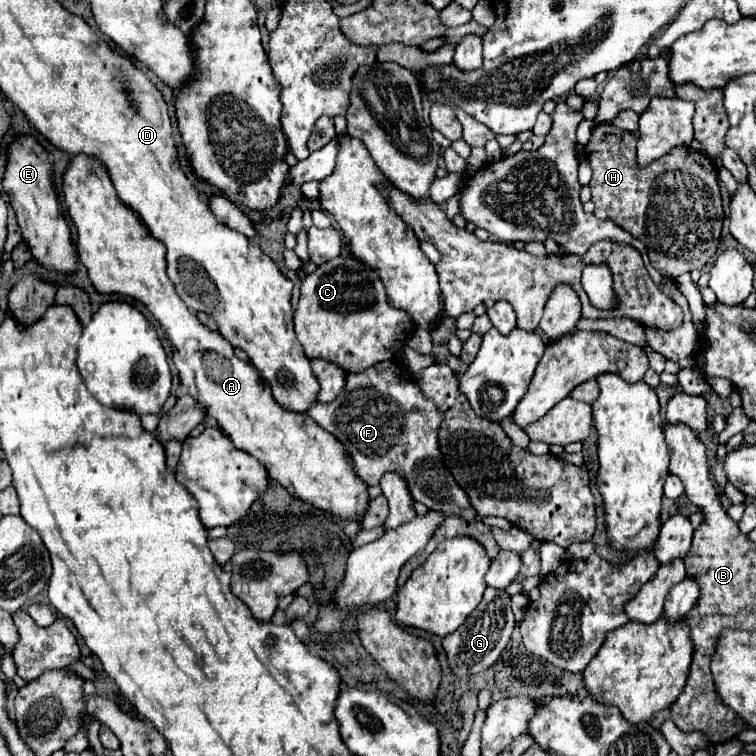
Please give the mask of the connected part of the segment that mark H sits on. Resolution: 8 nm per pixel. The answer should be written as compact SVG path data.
M598 124L586 146L592 166L594 214L612 220L616 226L646 244L650 264L668 278L702 270L716 254L722 232L722 198L714 162L702 152L676 148L668 156L652 162L644 172L636 168L636 138L614 124Z

